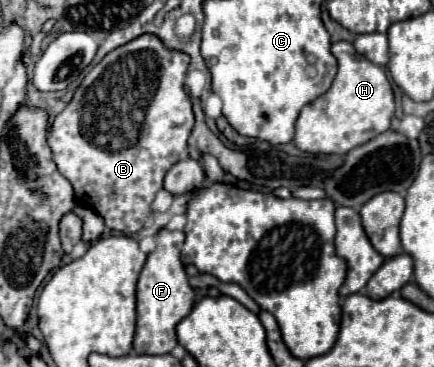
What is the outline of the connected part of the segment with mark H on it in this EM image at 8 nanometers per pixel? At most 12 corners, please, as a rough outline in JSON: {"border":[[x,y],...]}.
{"border":[[334,43],[332,87],[304,105],[294,145],[344,155],[388,131],[384,67]]}

